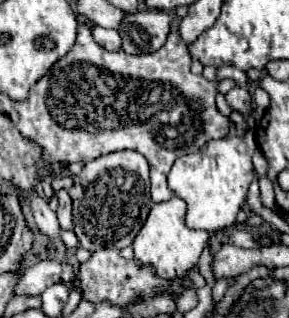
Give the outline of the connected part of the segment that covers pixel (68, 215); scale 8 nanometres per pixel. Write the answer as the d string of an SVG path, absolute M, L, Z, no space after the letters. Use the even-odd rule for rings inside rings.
M58 190L58 200L60 200L60 206L58 206L56 214L58 214L60 228L70 230L72 228L72 198L68 196L66 190Z

